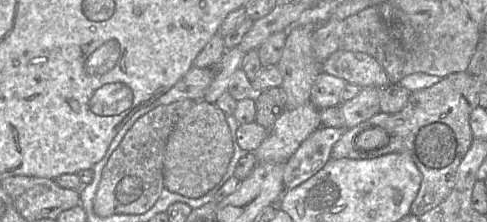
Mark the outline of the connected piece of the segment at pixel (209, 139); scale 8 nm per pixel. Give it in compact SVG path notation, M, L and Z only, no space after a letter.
M202 98L179 119L168 138L163 160L164 187L188 198L202 197L222 179L233 153L225 114Z

